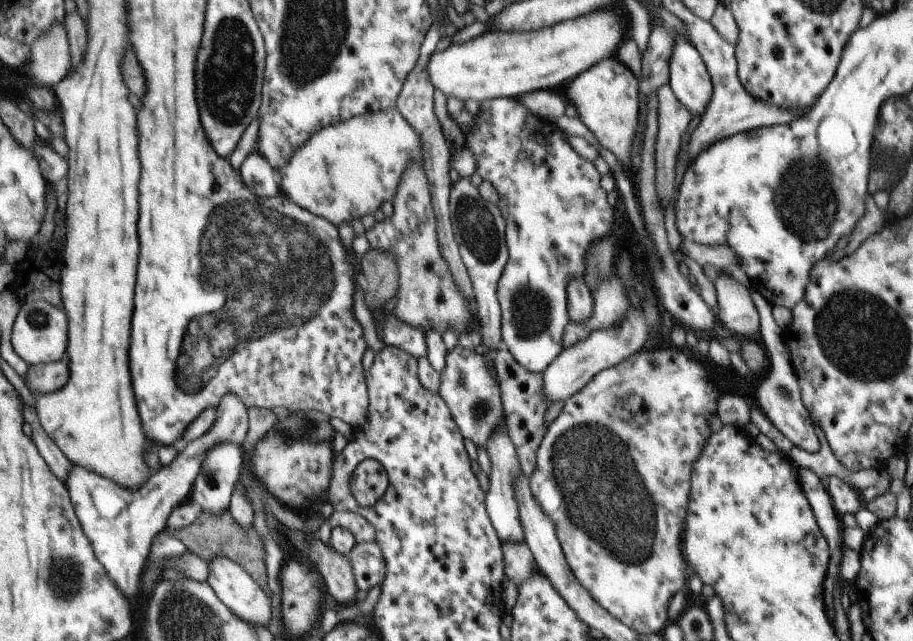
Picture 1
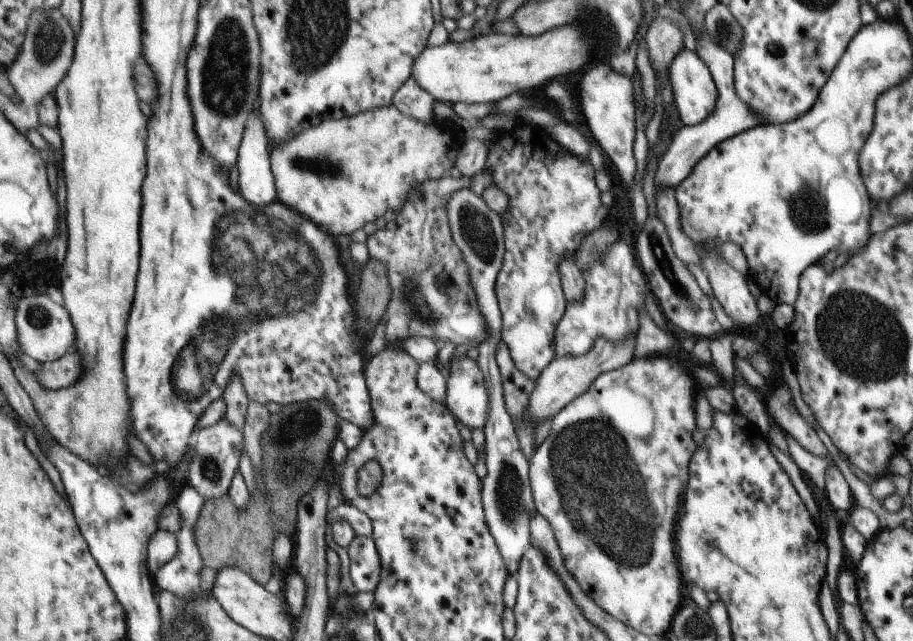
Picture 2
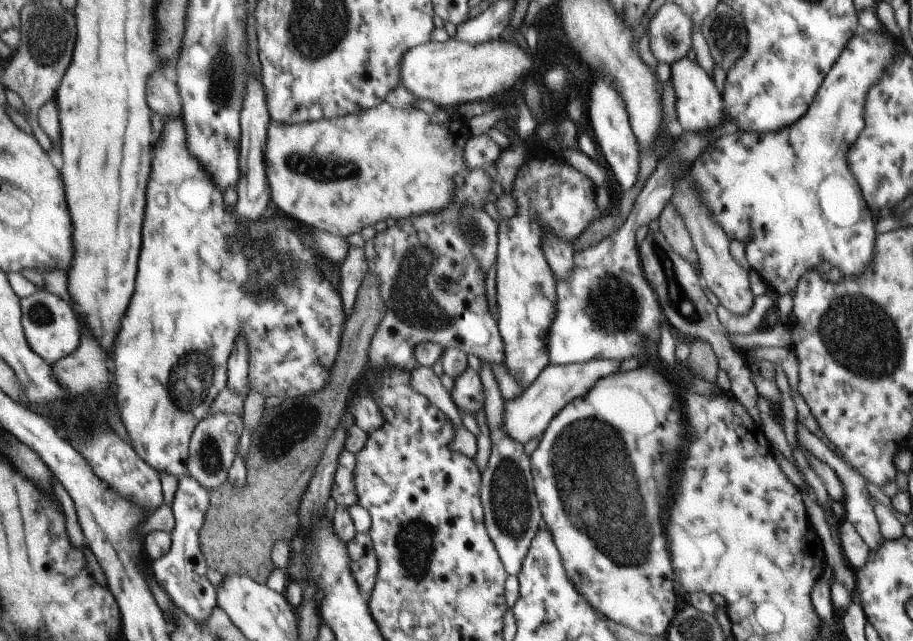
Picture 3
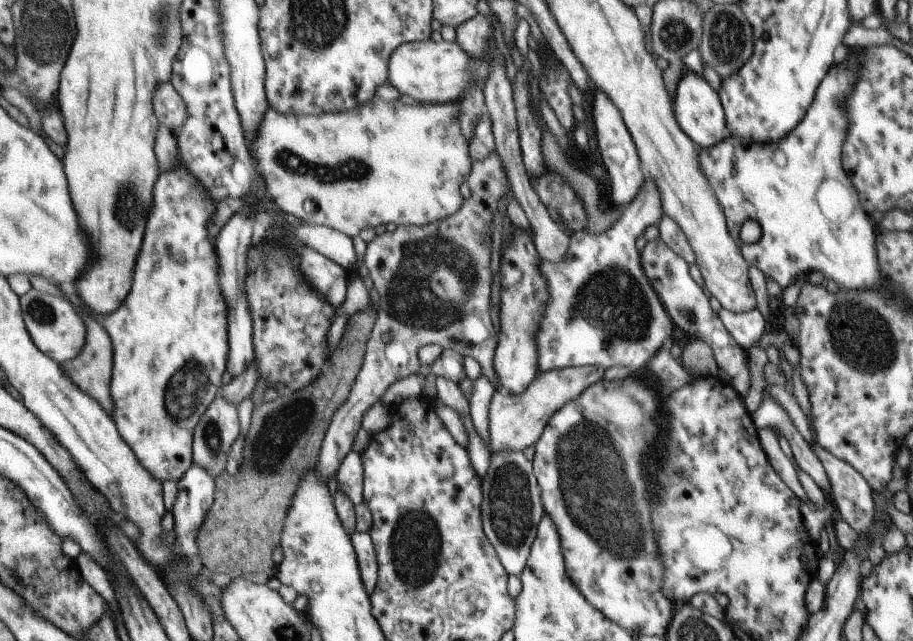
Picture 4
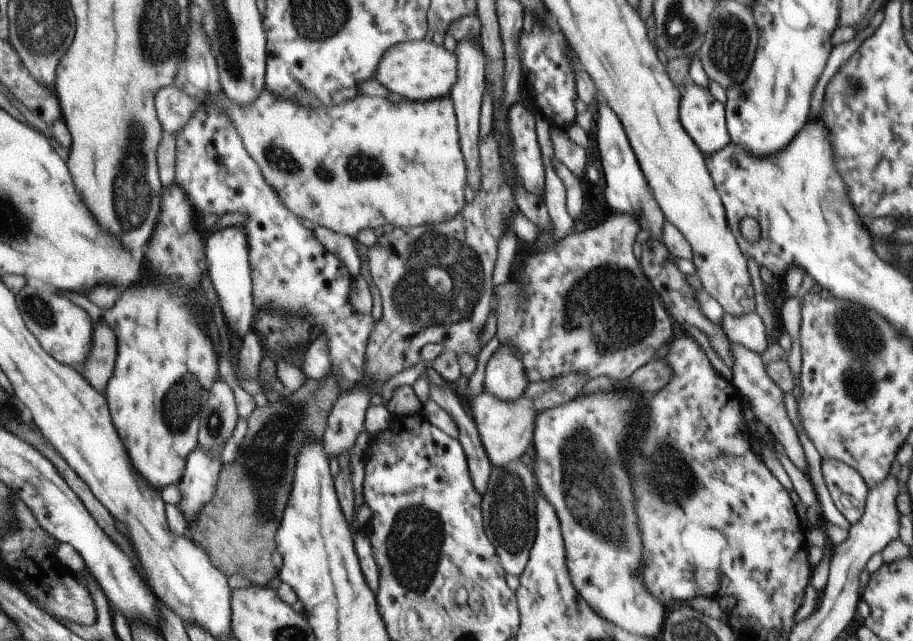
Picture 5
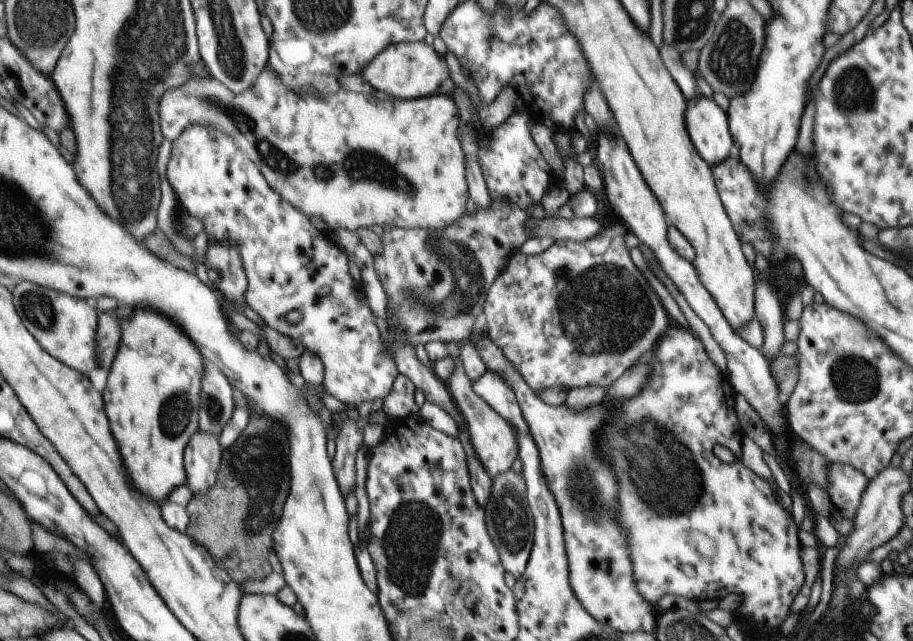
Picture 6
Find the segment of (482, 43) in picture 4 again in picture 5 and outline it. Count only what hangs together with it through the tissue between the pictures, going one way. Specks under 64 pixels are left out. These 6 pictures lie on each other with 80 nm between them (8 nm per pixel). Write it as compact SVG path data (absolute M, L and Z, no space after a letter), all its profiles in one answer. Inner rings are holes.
M461 40L461 42L456 42L456 78L448 95L448 98L451 100L454 107L458 142L463 160L465 162L465 174L467 174L466 183L470 187L473 194L477 192L479 182L481 182L478 154L478 119L480 116L481 96L483 96L484 86L483 54L484 53L481 50L480 44L475 44L475 42L471 42L471 40Z

